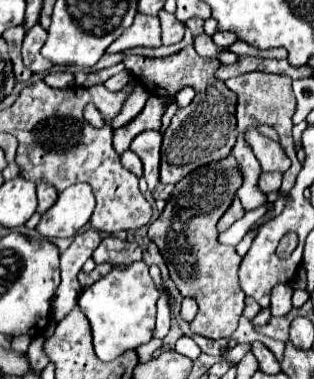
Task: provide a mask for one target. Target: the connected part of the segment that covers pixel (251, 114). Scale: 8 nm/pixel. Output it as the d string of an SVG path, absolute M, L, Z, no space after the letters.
M251 72L245 76L239 76L237 80L227 80L225 86L229 86L231 92L237 94L237 124L239 124L239 134L249 130L249 126L259 126L259 124L269 124L279 132L279 142L285 148L287 156L295 160L295 148L293 148L293 138L291 138L291 116L297 110L295 94L291 90L291 78L289 76L277 76L277 74L265 74L265 72Z

